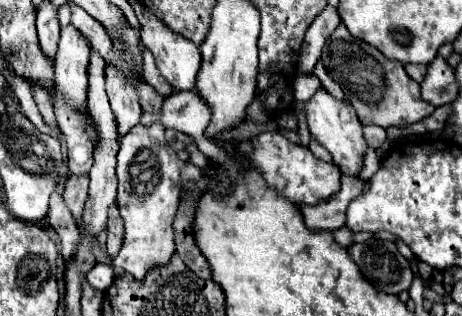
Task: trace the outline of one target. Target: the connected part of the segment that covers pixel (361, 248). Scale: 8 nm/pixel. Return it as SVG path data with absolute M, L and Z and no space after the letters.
M372 238L362 244L352 244L348 252L360 266L364 278L378 290L400 294L410 288L414 272L394 242Z

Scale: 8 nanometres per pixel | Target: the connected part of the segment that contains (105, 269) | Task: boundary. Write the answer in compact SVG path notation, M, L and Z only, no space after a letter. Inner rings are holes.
M97 263L92 272L88 272L88 282L98 288L98 290L107 290L114 278L114 271L110 266ZM102 280L102 282L100 282Z

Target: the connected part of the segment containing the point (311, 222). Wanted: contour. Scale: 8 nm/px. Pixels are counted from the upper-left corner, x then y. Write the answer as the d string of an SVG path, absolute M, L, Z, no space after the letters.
M342 178L342 190L314 206L300 206L304 214L304 222L310 230L328 230L334 232L346 224L346 210L348 204L362 192L360 178Z

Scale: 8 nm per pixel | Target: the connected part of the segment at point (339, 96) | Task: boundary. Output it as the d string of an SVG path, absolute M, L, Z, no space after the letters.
M318 62L318 64L316 64L316 70L314 70L314 74L320 78L322 86L326 88L326 92L328 92L330 96L334 96L336 100L346 100L346 98L344 98L344 92L338 88L338 84L336 84L336 82L332 82L332 80L328 78L328 74L324 72L324 64L322 64L322 62Z

